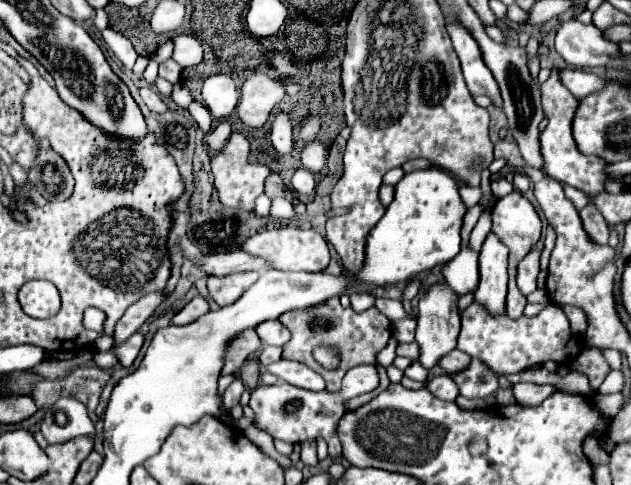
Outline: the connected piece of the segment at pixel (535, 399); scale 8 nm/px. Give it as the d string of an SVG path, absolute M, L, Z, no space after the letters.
M515 384L513 386L515 400L517 404L523 404L523 406L537 406L555 390L557 388L551 384Z

